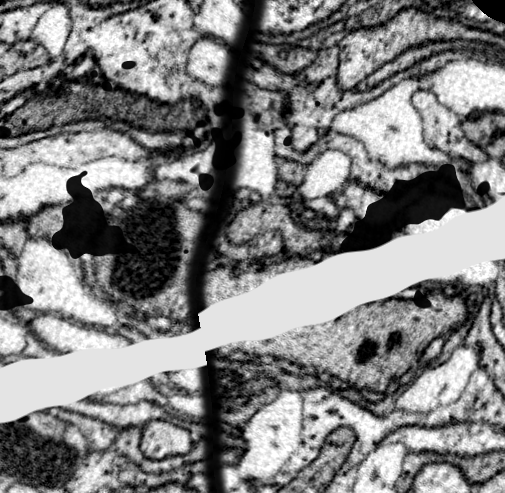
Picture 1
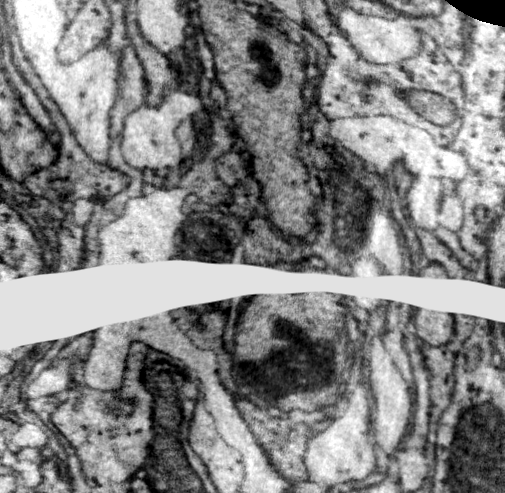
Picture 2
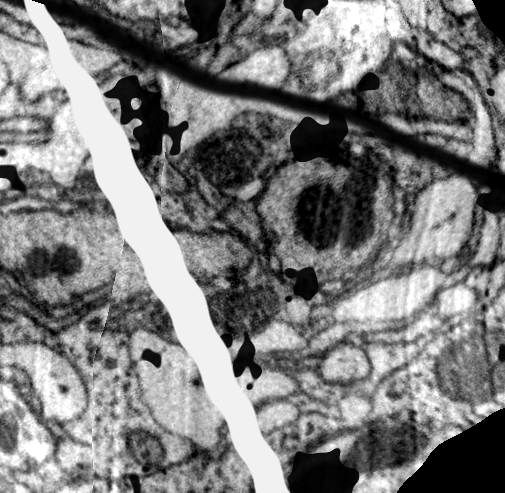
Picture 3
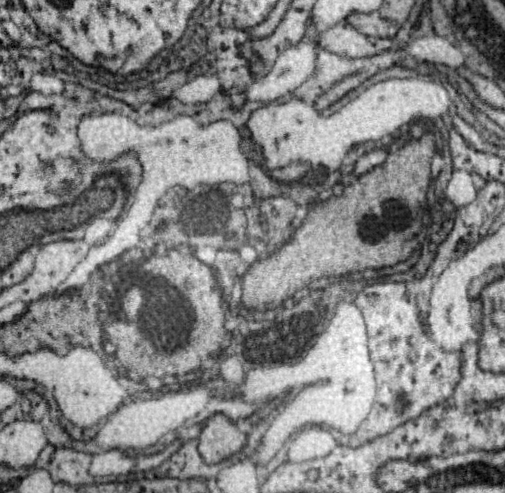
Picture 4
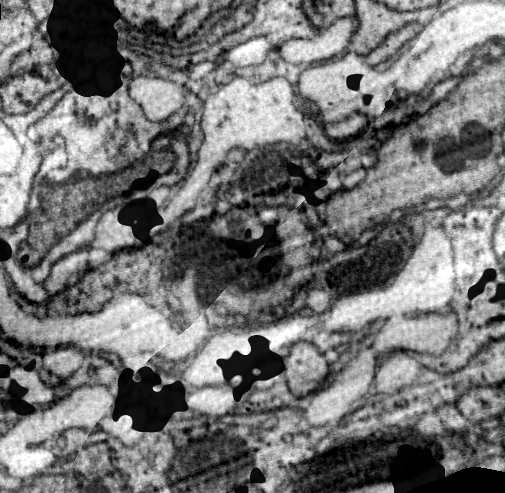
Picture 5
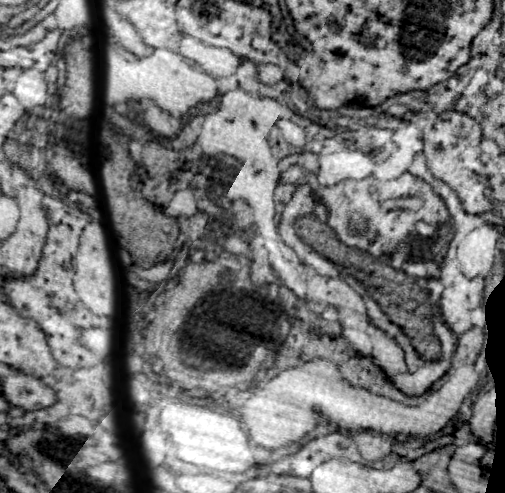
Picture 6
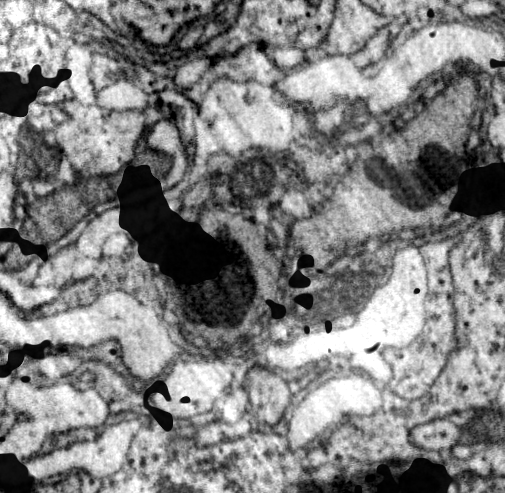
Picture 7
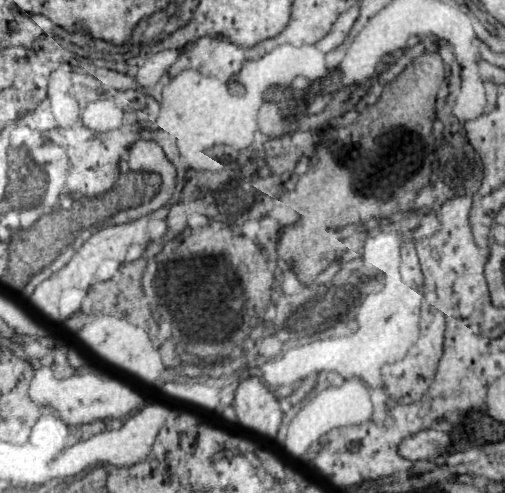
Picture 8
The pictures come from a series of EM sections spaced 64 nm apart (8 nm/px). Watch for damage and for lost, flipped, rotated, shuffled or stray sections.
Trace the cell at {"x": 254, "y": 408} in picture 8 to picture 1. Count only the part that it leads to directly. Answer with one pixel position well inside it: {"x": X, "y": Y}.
{"x": 162, "y": 440}

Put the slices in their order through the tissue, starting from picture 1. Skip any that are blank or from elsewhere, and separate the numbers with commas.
1, 2, 3, 4, 5, 6, 7, 8

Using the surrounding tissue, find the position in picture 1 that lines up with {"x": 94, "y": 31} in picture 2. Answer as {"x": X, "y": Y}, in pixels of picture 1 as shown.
{"x": 433, "y": 134}

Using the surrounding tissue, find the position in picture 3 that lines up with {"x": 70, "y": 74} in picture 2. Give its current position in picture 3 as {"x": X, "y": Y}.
{"x": 15, "y": 67}

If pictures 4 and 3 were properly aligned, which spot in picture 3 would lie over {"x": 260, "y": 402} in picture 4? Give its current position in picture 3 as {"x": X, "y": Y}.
{"x": 289, "y": 349}

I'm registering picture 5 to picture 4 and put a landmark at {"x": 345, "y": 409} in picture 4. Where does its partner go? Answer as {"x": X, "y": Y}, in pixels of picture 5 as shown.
{"x": 433, "y": 339}

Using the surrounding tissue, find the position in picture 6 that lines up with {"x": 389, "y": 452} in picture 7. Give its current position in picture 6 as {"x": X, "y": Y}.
{"x": 85, "y": 421}

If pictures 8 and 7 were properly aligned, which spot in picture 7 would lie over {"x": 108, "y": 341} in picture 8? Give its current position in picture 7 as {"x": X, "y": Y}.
{"x": 119, "y": 310}

